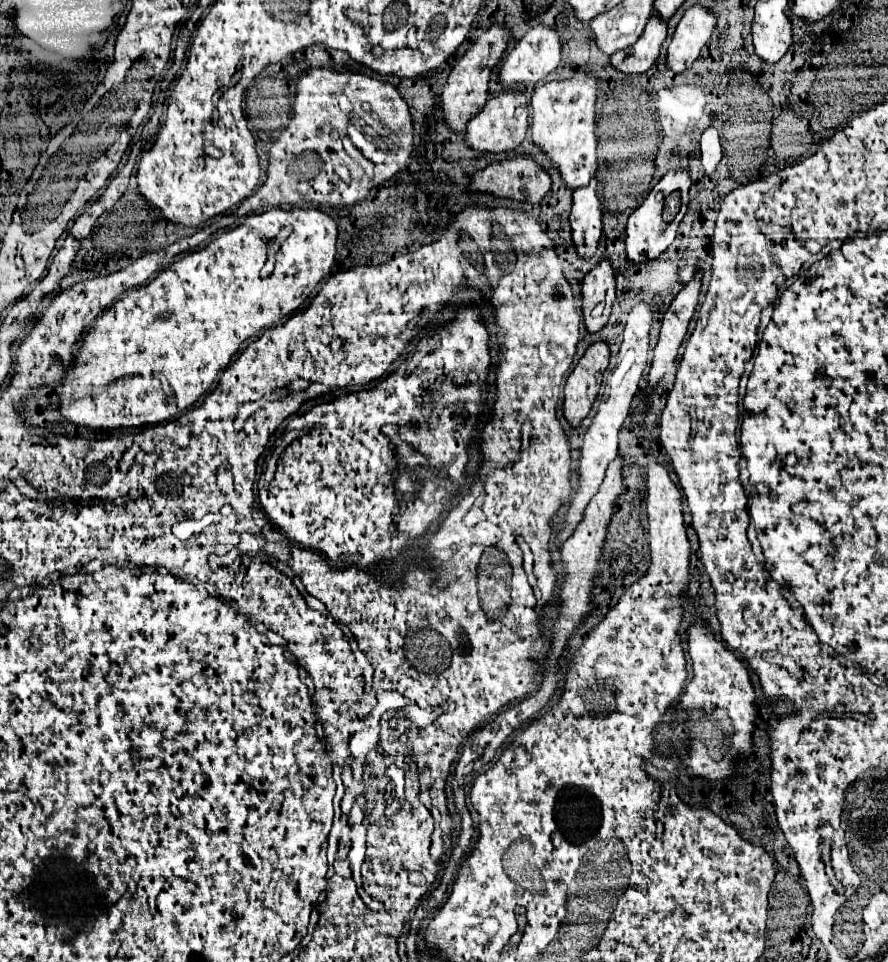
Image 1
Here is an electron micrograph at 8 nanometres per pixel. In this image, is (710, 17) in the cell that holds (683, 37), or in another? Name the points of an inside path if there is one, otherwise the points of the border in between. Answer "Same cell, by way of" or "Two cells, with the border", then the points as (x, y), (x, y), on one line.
Same cell, by way of (698, 31)

